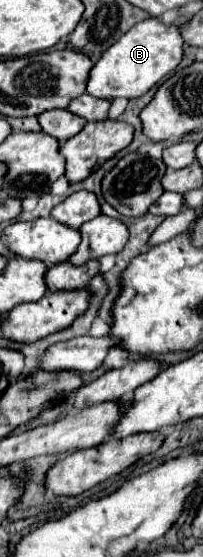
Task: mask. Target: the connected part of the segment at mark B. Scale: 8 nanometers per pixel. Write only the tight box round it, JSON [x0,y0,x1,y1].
[86,18,184,100]

